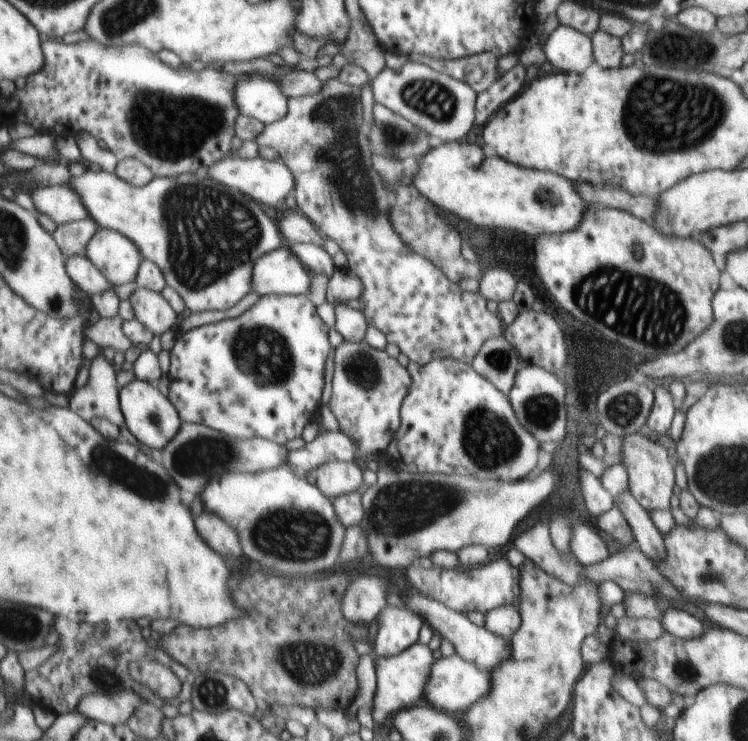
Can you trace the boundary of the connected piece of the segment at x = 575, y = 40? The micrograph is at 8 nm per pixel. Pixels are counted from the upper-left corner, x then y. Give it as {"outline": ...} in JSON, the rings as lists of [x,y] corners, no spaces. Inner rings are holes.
{"outline":[[[558,25],[546,38],[542,50],[551,68],[579,74],[594,63],[590,37],[571,26]]]}

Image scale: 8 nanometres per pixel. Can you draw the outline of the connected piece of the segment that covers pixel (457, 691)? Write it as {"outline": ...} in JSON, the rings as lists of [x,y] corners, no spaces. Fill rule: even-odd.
{"outline":[[[454,654],[440,657],[439,660],[435,660],[435,664],[431,664],[429,680],[423,690],[420,704],[433,706],[435,710],[441,710],[441,712],[461,712],[467,706],[471,706],[471,702],[485,696],[485,692],[489,692],[489,688],[491,688],[491,672],[489,670],[483,670],[476,664],[461,660]]]}

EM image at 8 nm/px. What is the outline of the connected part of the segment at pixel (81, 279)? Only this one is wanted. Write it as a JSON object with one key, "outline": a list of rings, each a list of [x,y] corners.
{"outline":[[[86,256],[66,258],[66,267],[69,276],[86,294],[103,294],[113,288],[107,276]]]}

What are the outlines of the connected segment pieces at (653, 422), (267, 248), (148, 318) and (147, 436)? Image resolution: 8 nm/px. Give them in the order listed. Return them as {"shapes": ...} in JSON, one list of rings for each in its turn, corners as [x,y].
{"shapes":[[[[657,385],[652,389],[653,402],[646,418],[646,425],[651,432],[664,435],[669,430],[676,404],[665,386]]],[[[86,167],[83,174],[70,176],[65,184],[73,188],[85,202],[91,219],[103,228],[122,232],[123,236],[134,240],[143,258],[161,268],[167,284],[181,293],[188,312],[217,310],[222,312],[226,305],[235,300],[241,302],[251,288],[254,288],[253,268],[269,252],[277,250],[286,242],[277,222],[265,214],[259,201],[241,194],[239,190],[227,187],[205,173],[183,173],[178,177],[155,177],[147,186],[137,187],[123,180],[117,173],[94,172]]],[[[138,286],[129,296],[129,302],[135,319],[155,335],[161,336],[177,322],[178,312],[162,292],[153,292],[150,288]]],[[[135,377],[120,389],[120,401],[127,429],[154,453],[163,450],[173,440],[173,436],[179,434],[183,420],[178,408],[175,408],[174,401],[168,395],[165,396],[156,384]]]]}

